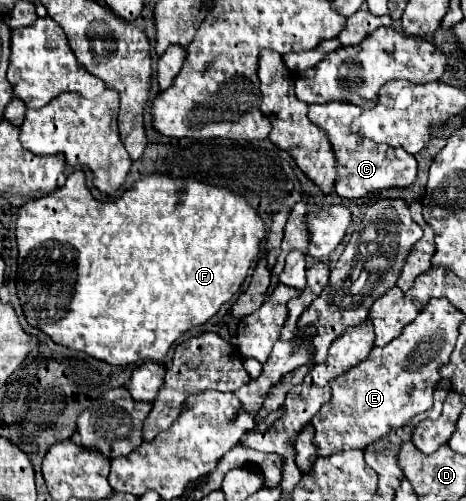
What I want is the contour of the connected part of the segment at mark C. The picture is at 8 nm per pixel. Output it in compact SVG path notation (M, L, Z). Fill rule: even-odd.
M323 104L323 106L309 106L309 118L313 120L313 124L317 124L319 128L323 128L333 144L335 156L337 156L337 164L339 164L339 172L341 176L337 176L335 182L335 192L341 198L361 198L369 192L377 192L377 190L385 190L385 188L393 188L393 186L409 186L415 176L417 176L417 160L415 156L403 152L403 148L391 148L391 146L377 146L373 142L365 142L363 138L359 138L353 130L353 118L357 116L357 106L353 104Z

